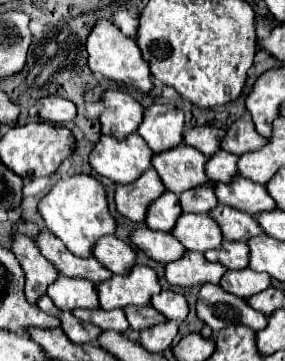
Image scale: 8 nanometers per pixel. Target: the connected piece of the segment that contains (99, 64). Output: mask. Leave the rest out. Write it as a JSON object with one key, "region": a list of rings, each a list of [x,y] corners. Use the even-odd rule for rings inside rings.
{"region":[[[99,19],[91,31],[91,35],[87,37],[87,53],[89,53],[89,69],[93,73],[99,73],[107,79],[113,81],[121,81],[121,83],[129,83],[141,91],[151,91],[153,81],[151,81],[151,73],[147,63],[141,57],[141,51],[135,43],[135,39],[127,37],[125,33],[121,33],[119,27],[115,27],[111,21],[107,19]]]}

